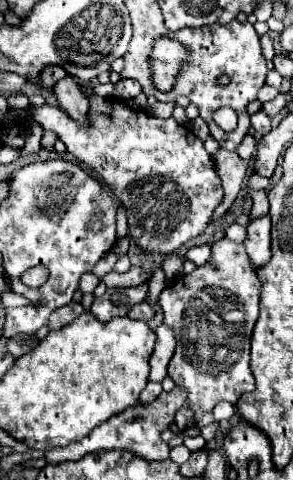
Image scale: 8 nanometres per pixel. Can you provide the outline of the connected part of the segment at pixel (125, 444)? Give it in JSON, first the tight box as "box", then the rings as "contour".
{"box":[45,387,187,463],"contour":[[[173,387],[173,391],[161,393],[159,399],[153,401],[151,405],[145,405],[145,407],[133,405],[129,407],[129,411],[123,411],[121,415],[117,415],[117,419],[109,419],[109,423],[101,423],[101,427],[97,427],[97,431],[91,431],[85,439],[81,439],[81,443],[73,443],[73,447],[55,447],[53,451],[45,451],[45,461],[47,463],[77,461],[85,457],[87,453],[95,453],[101,449],[103,451],[119,449],[119,451],[133,451],[133,455],[141,459],[149,459],[149,463],[159,463],[161,459],[169,457],[169,447],[161,439],[161,433],[169,427],[169,423],[173,423],[175,413],[185,401],[185,395],[187,395],[185,389]]]}

